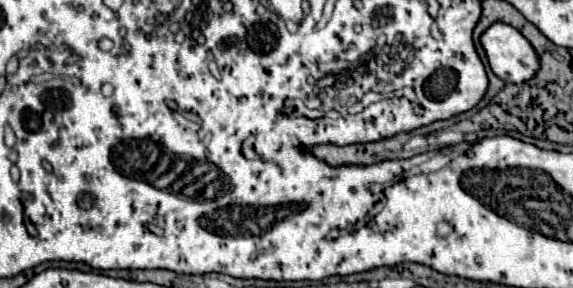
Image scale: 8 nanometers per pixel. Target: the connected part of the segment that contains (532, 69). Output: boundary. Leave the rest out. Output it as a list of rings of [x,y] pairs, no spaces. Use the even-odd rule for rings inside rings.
[[[505,22],[491,24],[481,34],[481,46],[491,70],[505,82],[521,84],[535,76],[539,64],[529,40]]]

